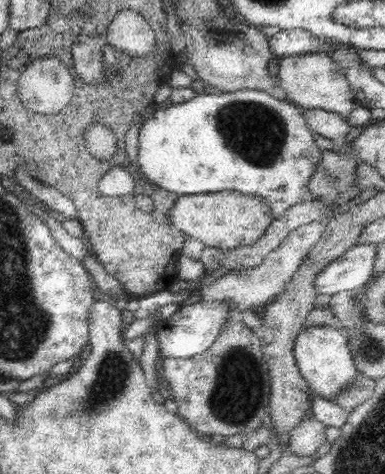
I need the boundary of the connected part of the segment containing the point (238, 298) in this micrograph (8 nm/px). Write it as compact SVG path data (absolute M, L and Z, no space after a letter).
M310 222L309 224L296 228L279 244L279 248L267 255L267 258L255 268L249 270L230 270L230 273L213 281L200 291L200 302L208 304L211 302L224 302L228 306L228 312L232 315L243 313L245 310L260 310L281 294L289 279L301 266L303 259L309 254L312 246L325 232L326 222Z

